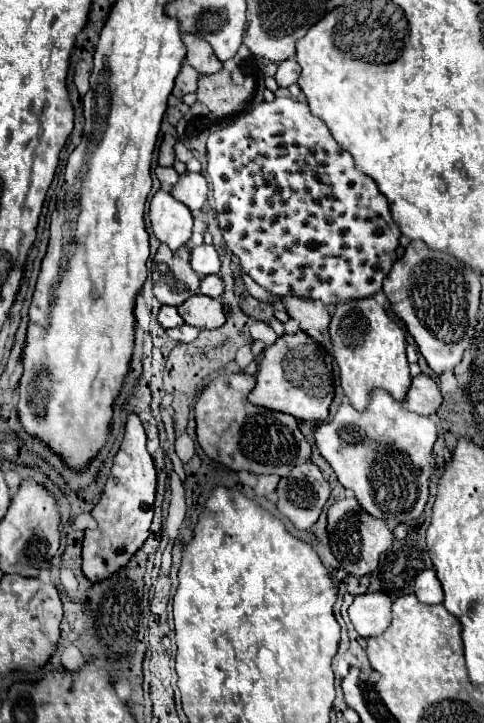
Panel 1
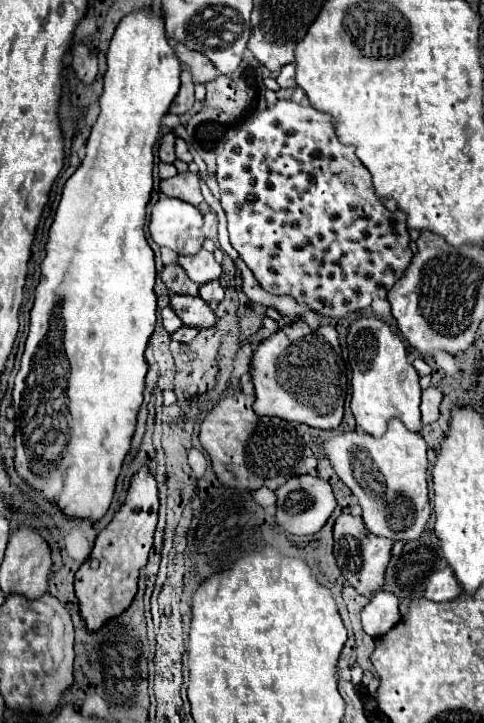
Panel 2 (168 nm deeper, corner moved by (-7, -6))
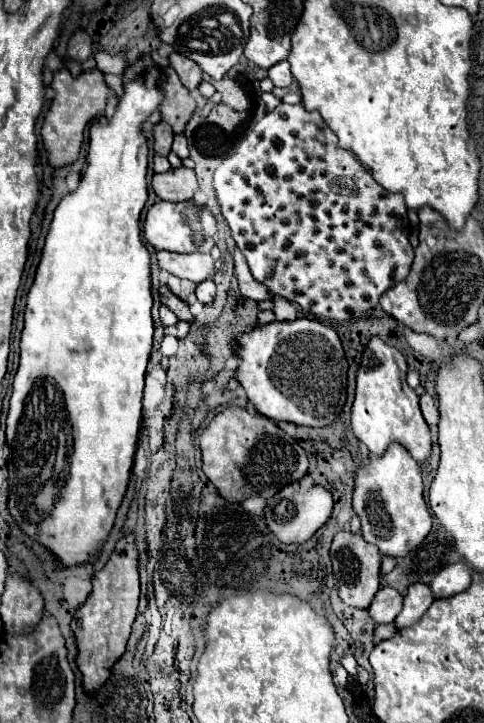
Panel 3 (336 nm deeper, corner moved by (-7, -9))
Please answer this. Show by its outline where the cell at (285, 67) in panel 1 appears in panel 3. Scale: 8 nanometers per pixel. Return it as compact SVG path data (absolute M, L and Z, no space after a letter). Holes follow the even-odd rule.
M287 61L275 63L273 67L267 69L267 73L269 73L269 79L273 81L275 87L289 87L291 81L293 81L293 75L291 75L291 69L289 69Z

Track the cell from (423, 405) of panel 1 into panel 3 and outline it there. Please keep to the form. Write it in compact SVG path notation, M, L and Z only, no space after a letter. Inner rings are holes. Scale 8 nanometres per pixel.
M425 393L425 395L419 397L419 405L421 405L421 411L423 411L423 417L425 417L427 425L437 425L439 423L439 411L437 411L435 399Z

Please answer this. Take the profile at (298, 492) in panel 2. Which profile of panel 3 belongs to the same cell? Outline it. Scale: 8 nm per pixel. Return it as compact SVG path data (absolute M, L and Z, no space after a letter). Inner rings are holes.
M291 483L289 487L283 487L277 495L273 495L265 505L265 523L269 531L281 541L281 543L305 543L325 521L329 519L333 509L333 497L327 489L313 485L309 491L301 491L299 483Z

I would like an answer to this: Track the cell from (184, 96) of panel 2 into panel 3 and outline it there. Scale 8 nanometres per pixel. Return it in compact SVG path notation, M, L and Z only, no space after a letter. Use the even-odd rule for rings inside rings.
M171 67L161 71L161 89L165 89L165 99L161 101L161 117L167 121L175 133L183 133L191 115L195 113L195 99L185 91L177 73Z

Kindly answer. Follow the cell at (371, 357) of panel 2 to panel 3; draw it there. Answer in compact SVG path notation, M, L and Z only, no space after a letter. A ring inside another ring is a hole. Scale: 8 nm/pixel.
M373 337L363 353L361 367L357 373L357 393L351 411L351 427L355 437L367 445L373 457L381 457L385 449L397 441L411 457L423 465L431 455L429 427L419 409L417 393L407 385L407 363L405 357L391 345Z

